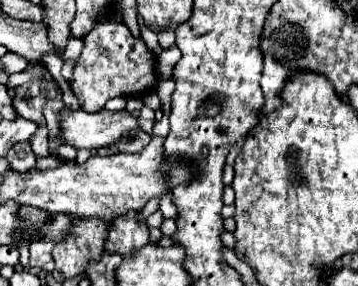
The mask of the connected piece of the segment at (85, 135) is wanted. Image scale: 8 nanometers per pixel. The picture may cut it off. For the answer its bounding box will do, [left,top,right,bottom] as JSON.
[61,108,141,148]

